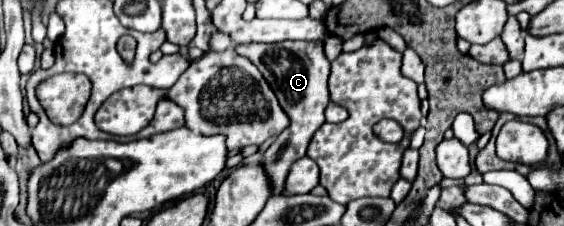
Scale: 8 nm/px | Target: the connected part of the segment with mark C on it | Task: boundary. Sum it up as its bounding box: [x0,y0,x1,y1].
[234,42,330,192]

